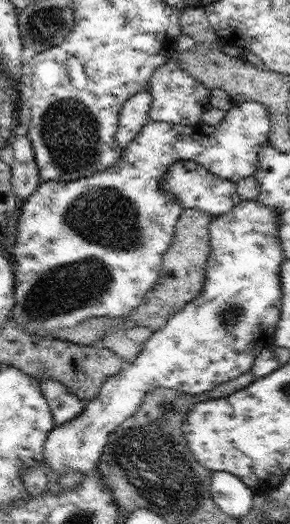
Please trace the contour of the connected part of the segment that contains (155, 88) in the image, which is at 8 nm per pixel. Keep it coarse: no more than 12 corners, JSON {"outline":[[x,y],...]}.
{"outline":[[176,54],[150,77],[152,121],[195,125],[209,90]]}

